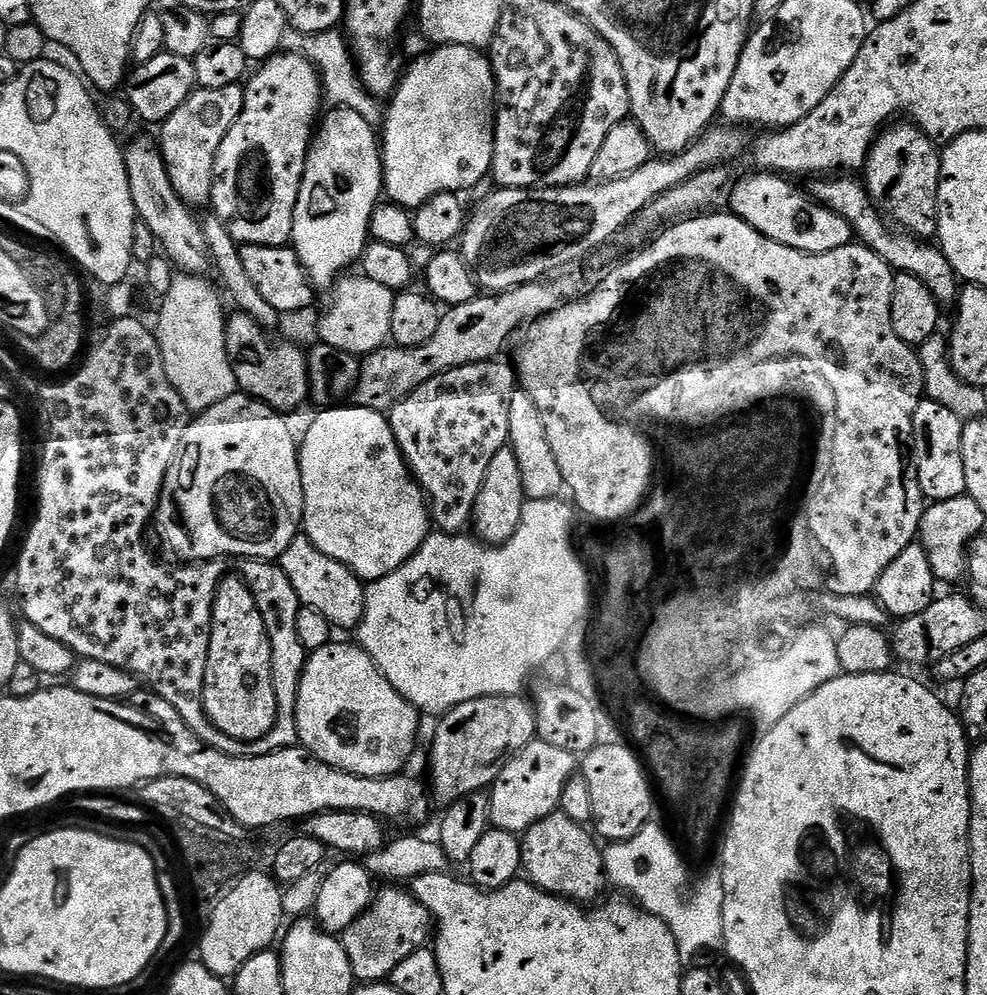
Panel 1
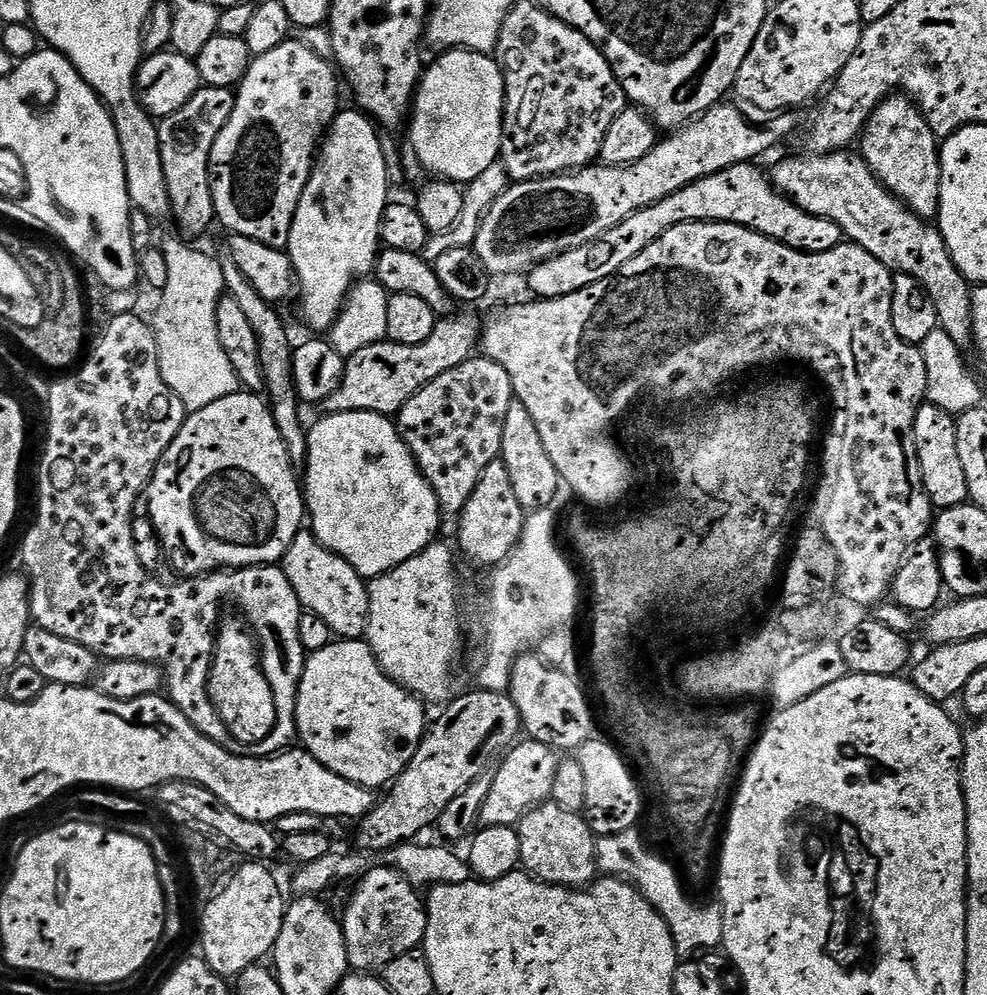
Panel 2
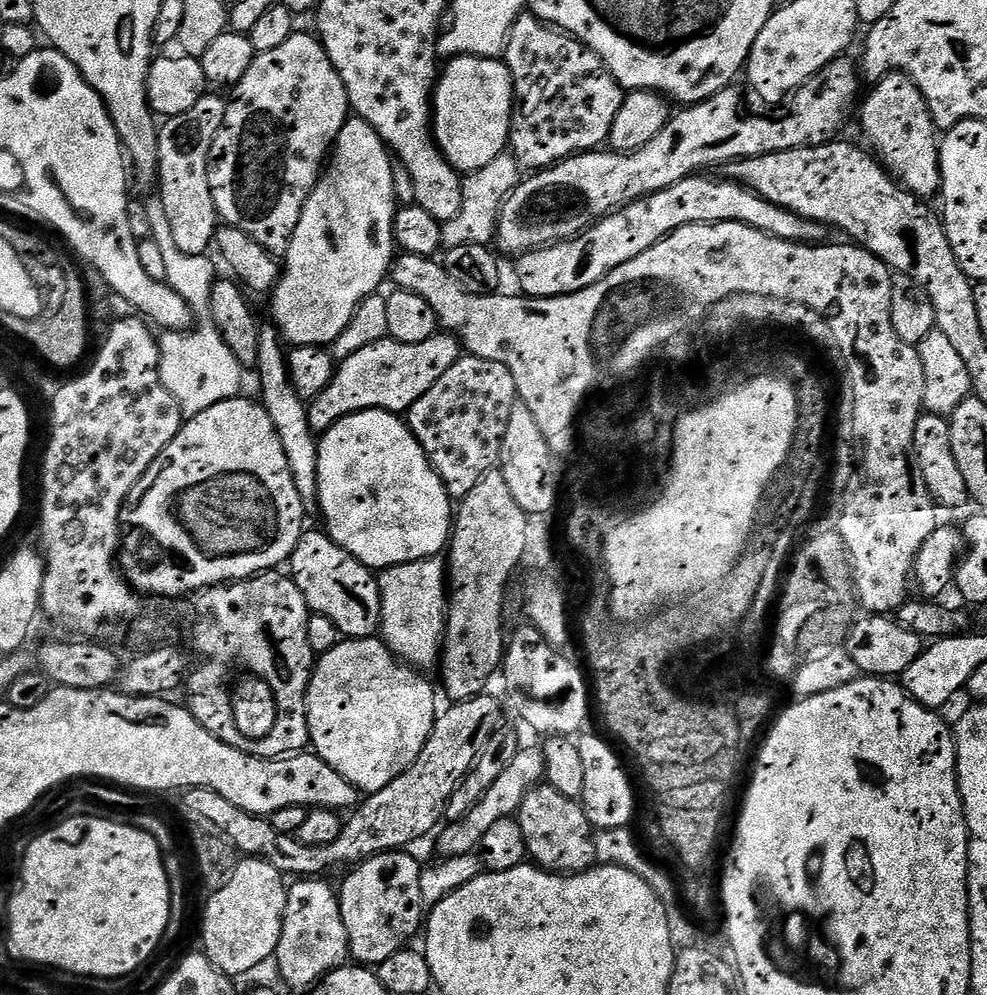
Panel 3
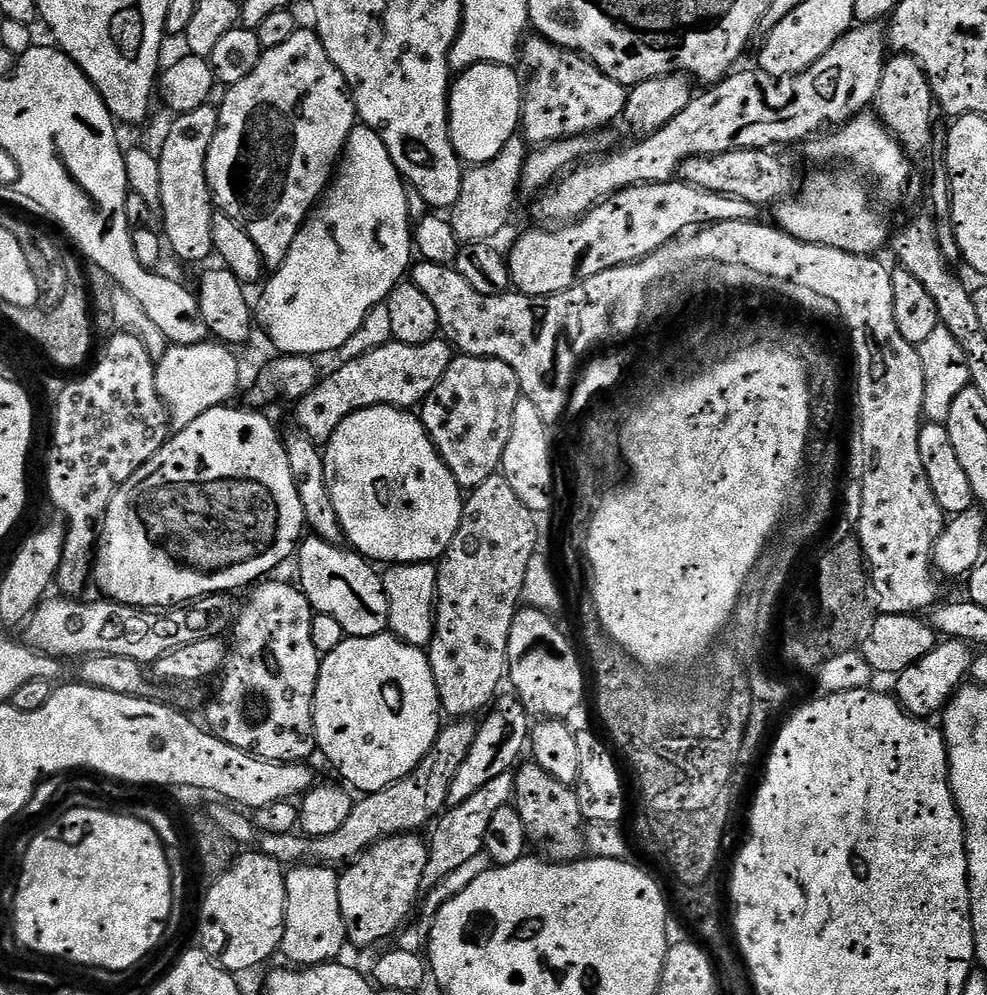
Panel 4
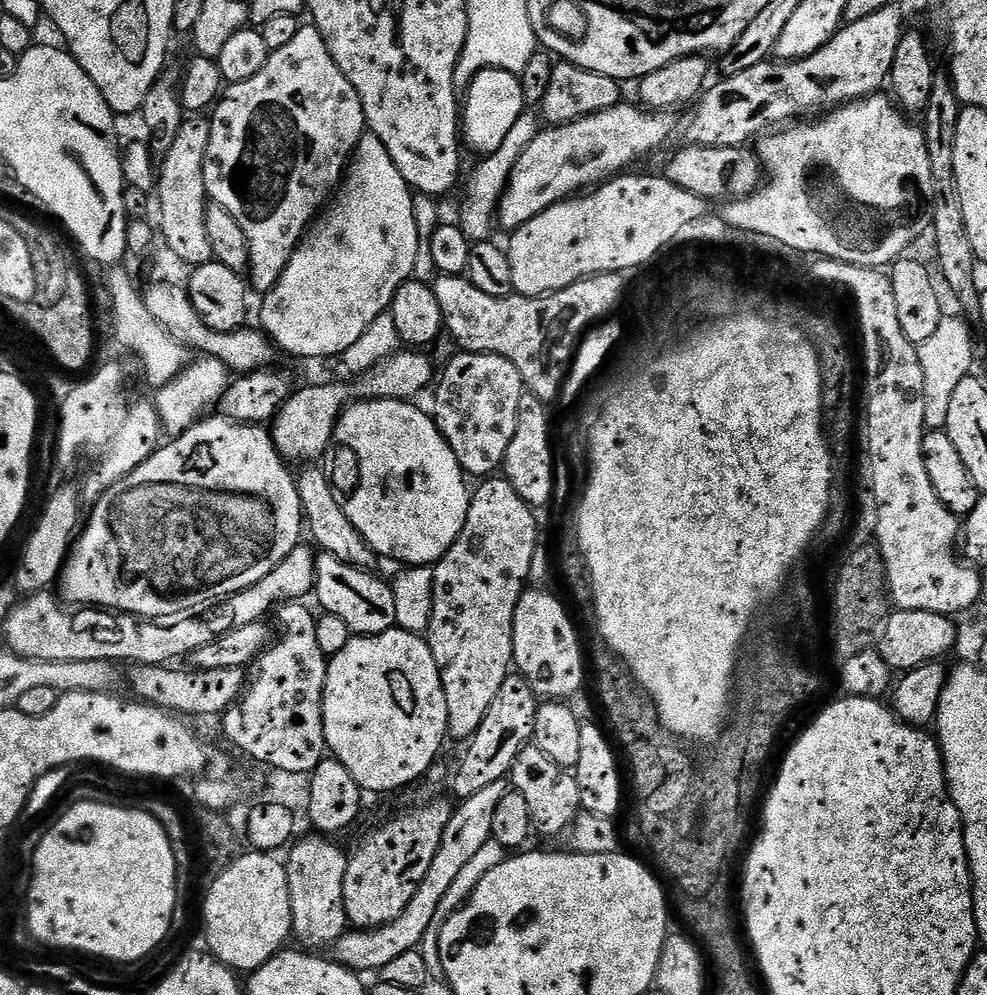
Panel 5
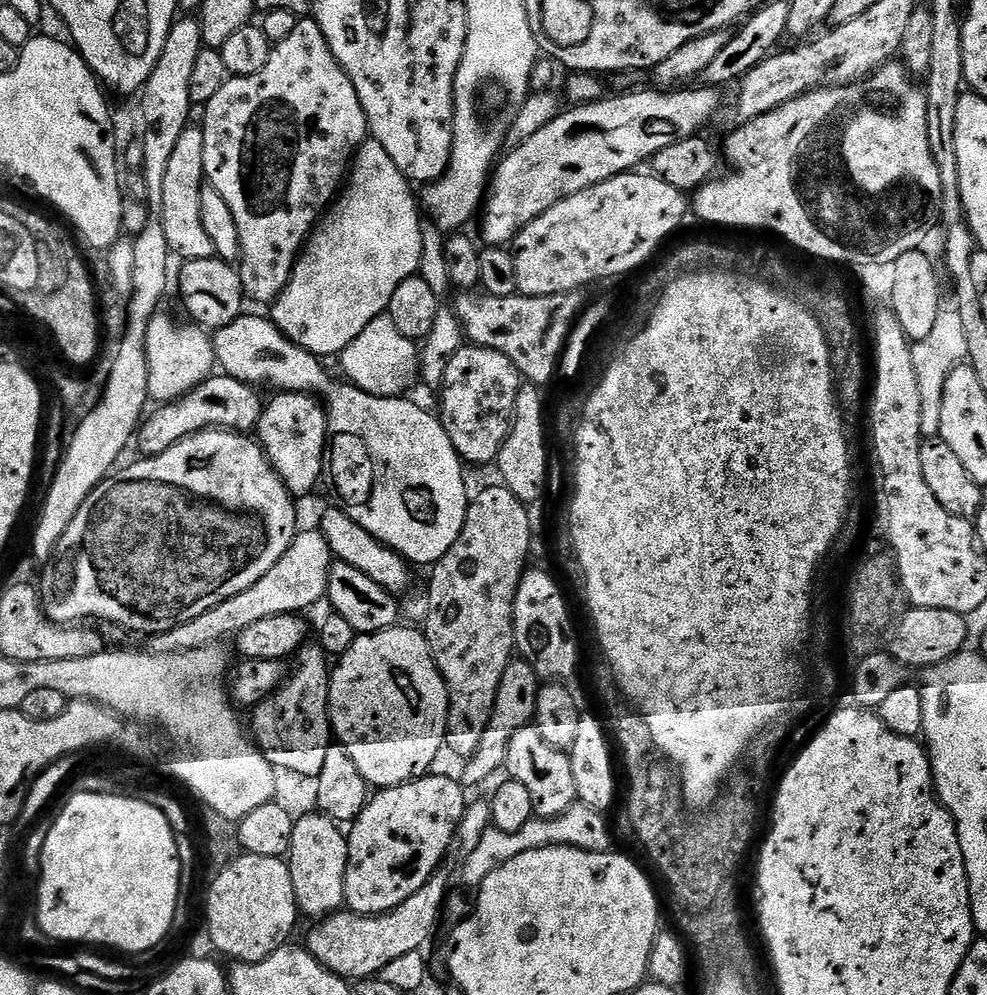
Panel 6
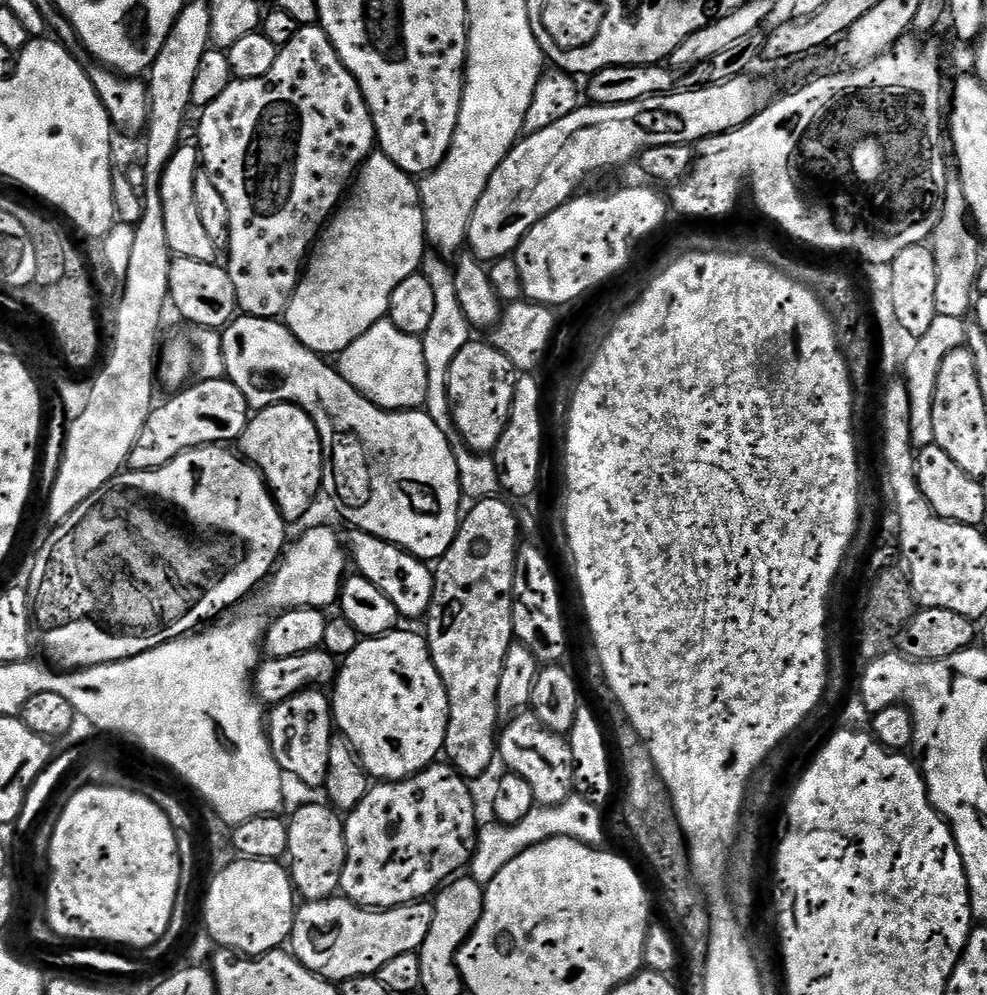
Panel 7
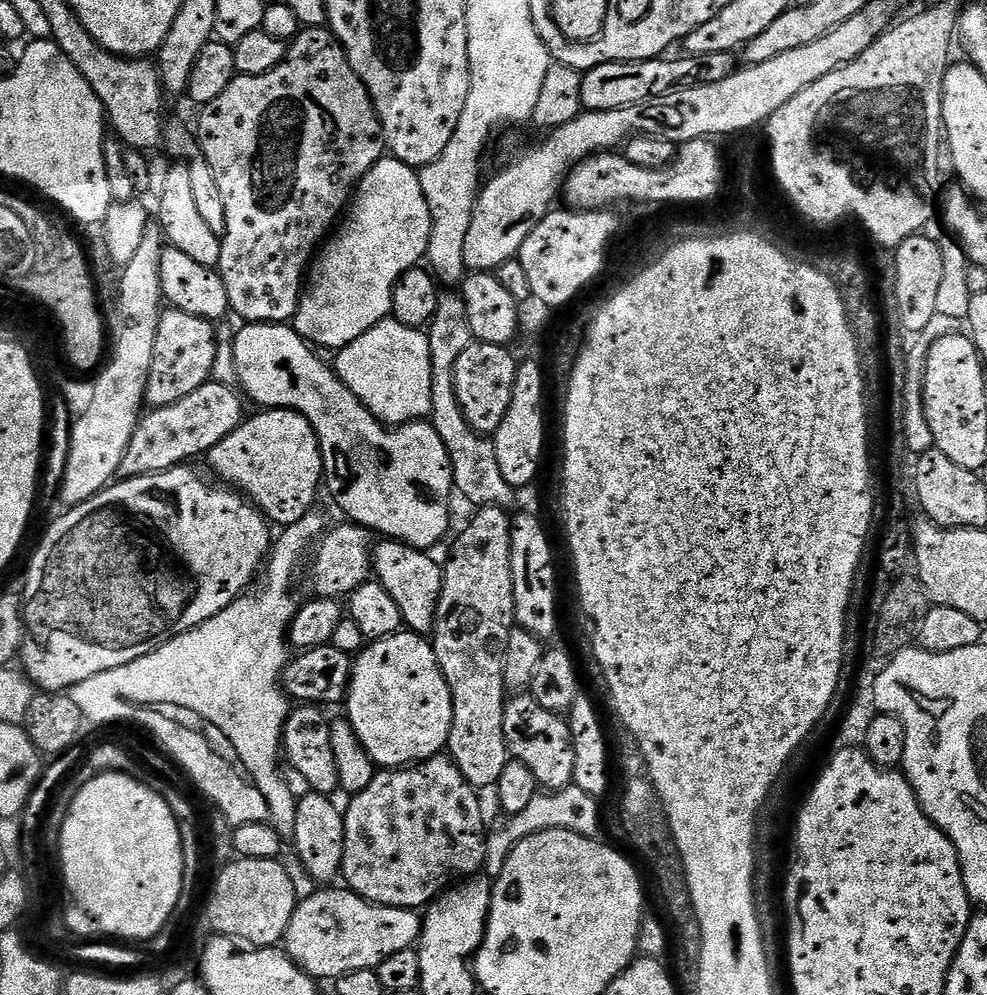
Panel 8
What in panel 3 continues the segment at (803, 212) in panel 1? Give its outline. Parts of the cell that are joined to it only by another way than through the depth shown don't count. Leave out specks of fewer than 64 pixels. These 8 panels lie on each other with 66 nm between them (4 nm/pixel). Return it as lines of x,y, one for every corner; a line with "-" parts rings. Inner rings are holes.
711,175
688,176
682,182
674,182
674,186
666,186
666,190
643,196
623,210
604,216
593,228
572,240
525,252
515,261
519,291
526,296
538,297
565,296
586,290
586,286
594,286
594,282
606,278
606,274
618,270
618,266
630,262
630,258
638,258
638,254
650,250
650,246
674,230
691,224
721,224
737,220
739,224
757,228
779,240
794,240
813,246
825,243
825,225
803,220
798,214
768,202
744,184
735,184
727,178
711,180
708,176

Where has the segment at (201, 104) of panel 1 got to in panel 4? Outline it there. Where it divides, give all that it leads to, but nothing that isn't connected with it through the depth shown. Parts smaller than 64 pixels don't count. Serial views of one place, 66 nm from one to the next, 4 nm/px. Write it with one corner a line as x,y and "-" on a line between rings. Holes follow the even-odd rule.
211,103
198,106
198,110
179,113
164,136
164,145
158,148
162,174
162,206
159,215
164,216
162,236
171,255
173,252
178,259
188,264
200,264
207,256
213,255
210,226
214,201
206,178
206,154
210,150
210,142
214,142
219,117
219,111

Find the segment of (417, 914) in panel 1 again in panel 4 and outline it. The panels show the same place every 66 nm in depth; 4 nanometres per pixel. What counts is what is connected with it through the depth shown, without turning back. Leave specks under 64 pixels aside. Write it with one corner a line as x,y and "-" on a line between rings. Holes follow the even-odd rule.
416,834
386,838
340,872
338,906
342,906
351,947
372,948
390,939
407,922
412,903
421,899
420,883
428,861
428,845
420,838

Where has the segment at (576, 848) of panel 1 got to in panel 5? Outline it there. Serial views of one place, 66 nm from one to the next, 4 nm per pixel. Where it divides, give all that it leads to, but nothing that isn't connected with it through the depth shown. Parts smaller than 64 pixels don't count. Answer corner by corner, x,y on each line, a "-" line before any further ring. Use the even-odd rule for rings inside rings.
535,746
523,748
514,758
514,766
510,773
511,787
522,798
526,798
526,807
530,810
530,822
533,833
541,832
544,836
560,836
569,831
582,809
580,807
580,787
575,775
566,774
565,769
559,768
542,750

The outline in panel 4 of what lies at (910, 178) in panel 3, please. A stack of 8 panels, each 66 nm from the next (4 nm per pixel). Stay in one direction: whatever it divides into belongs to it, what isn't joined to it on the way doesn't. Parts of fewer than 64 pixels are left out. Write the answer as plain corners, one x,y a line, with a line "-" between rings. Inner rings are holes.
892,54
885,59
882,82
878,82
878,94
874,101
875,115
888,127
888,133
900,143
905,152
919,158
932,144
932,111
938,105
932,95
928,75
912,56

